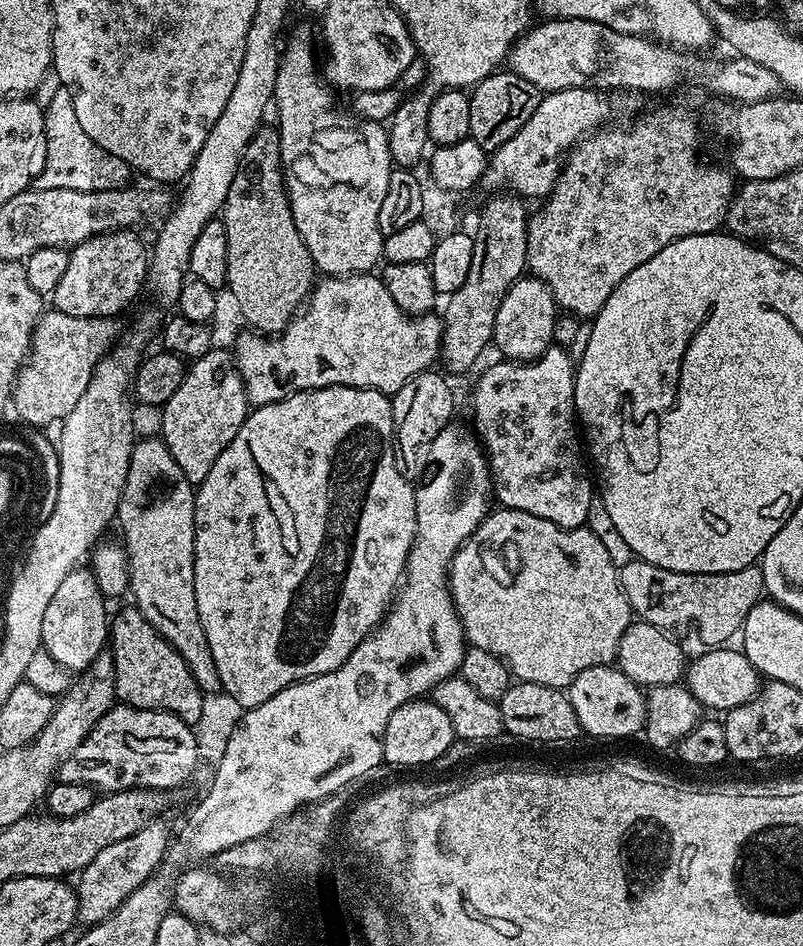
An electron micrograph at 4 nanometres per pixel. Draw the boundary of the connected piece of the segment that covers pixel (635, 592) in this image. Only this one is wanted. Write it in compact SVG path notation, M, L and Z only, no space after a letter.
M633 558L629 564L618 569L620 588L626 594L633 613L650 626L658 626L669 634L693 632L704 646L724 646L744 627L744 620L755 604L765 595L764 576L759 567L743 568L737 572L722 574L686 574L674 570L662 570L662 566L650 566L650 562Z

